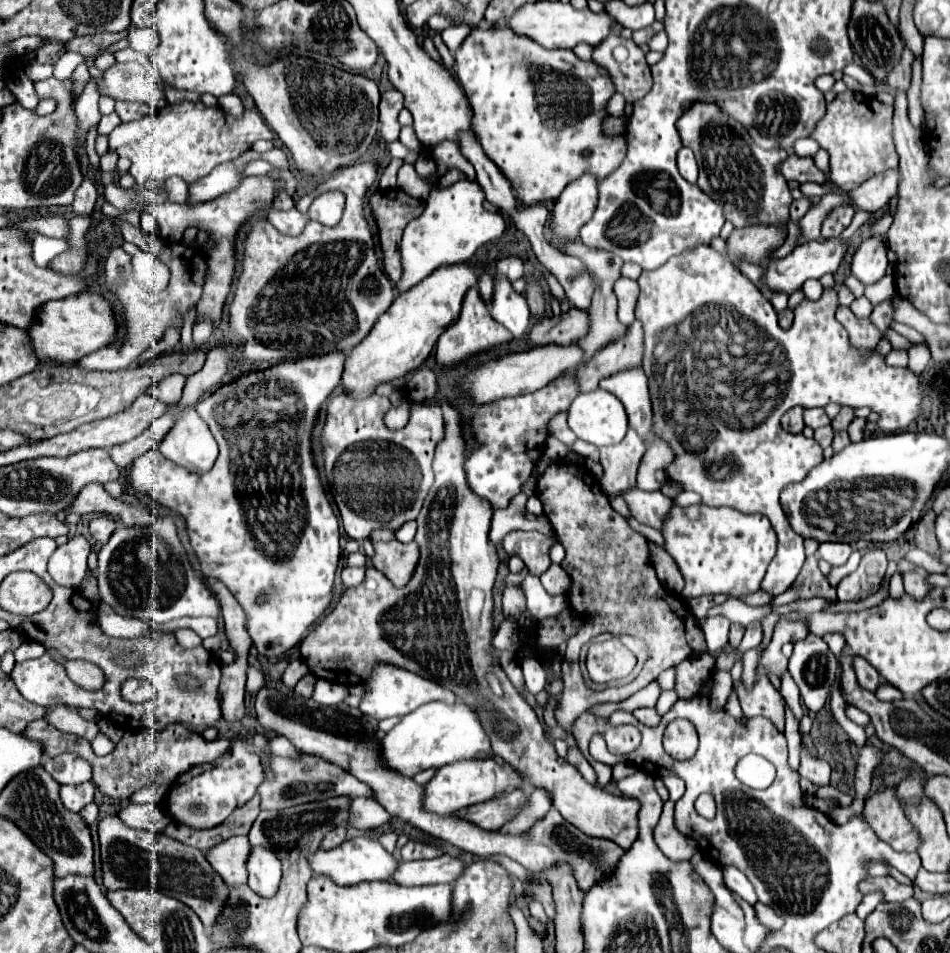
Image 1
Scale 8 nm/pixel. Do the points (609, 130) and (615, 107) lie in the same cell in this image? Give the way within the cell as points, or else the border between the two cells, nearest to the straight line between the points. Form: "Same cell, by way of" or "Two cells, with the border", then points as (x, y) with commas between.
Two cells, with the border (607, 115), (613, 117), (623, 117)

